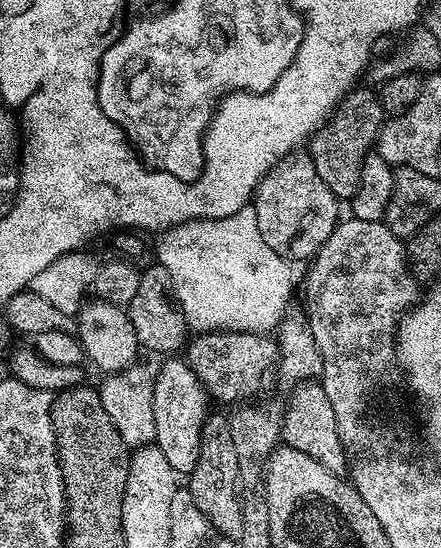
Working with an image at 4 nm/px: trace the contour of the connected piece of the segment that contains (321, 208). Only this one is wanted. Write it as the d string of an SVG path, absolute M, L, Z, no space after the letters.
M286 156L272 166L251 199L263 240L291 264L298 264L304 258L312 259L339 221L339 199L333 195L331 188L327 188L327 184L319 180L312 157L297 157Z

